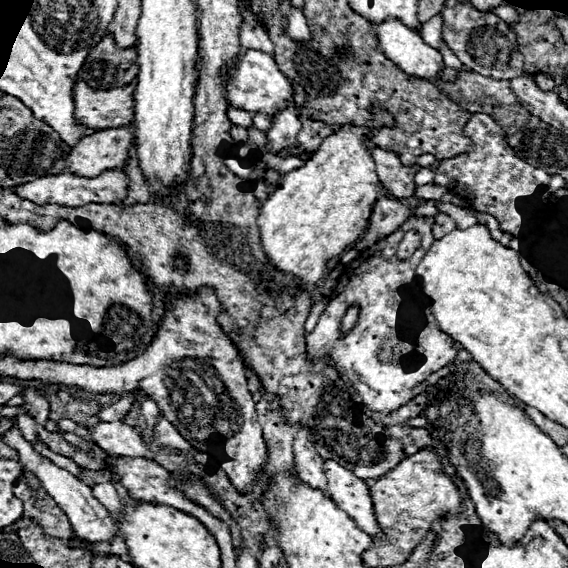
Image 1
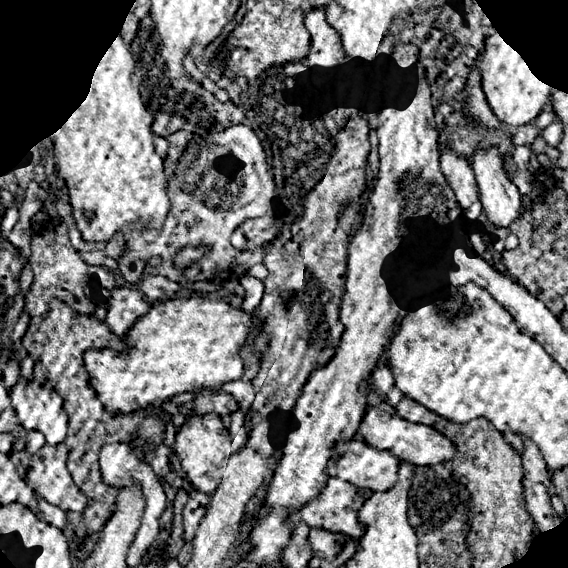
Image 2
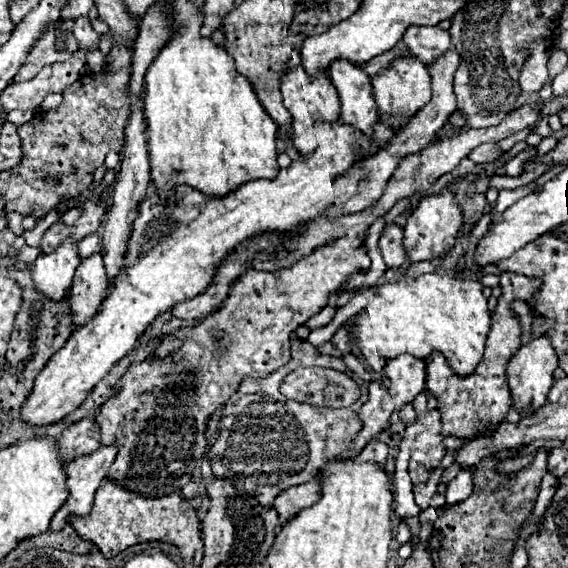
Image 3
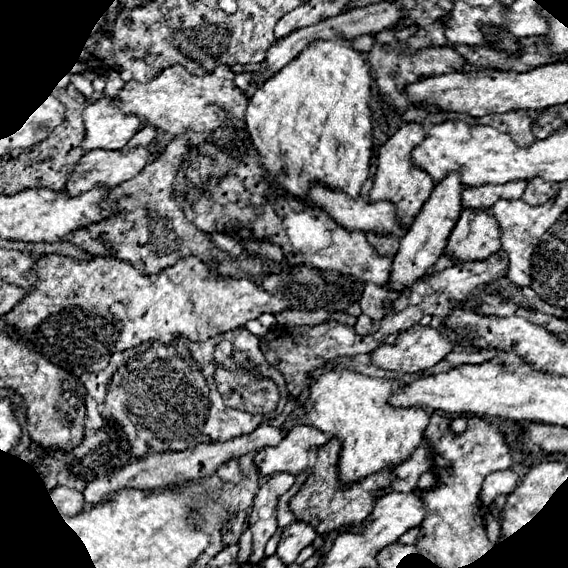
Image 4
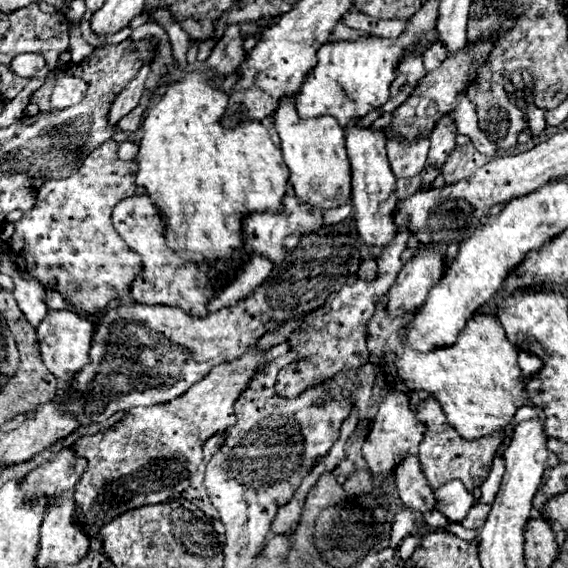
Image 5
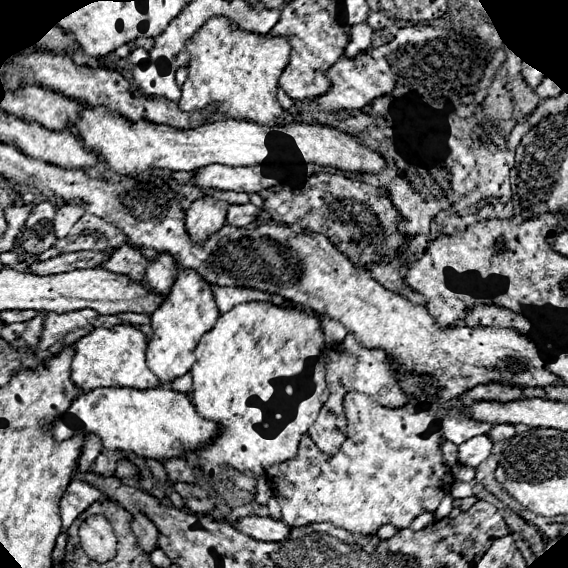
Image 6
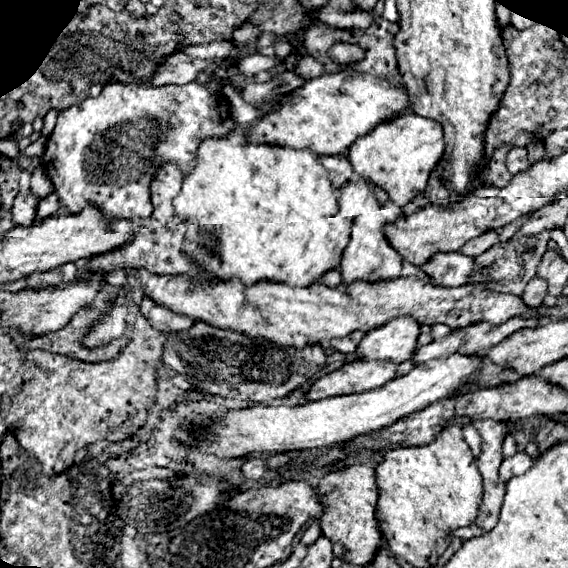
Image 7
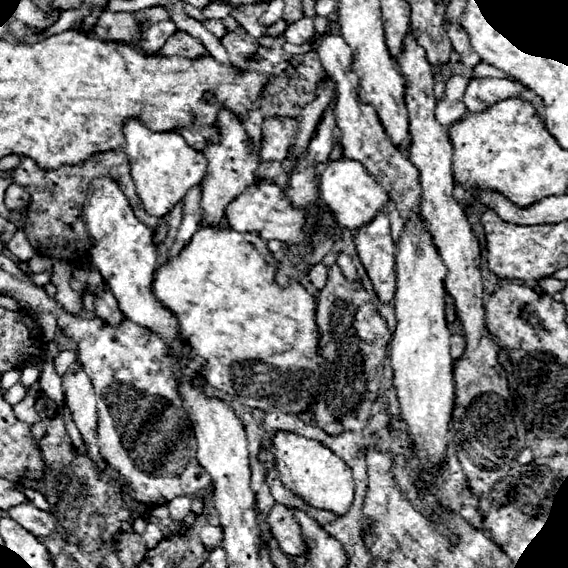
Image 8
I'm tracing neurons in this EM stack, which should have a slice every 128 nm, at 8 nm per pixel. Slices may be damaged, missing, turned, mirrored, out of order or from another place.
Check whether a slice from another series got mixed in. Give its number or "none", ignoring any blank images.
none

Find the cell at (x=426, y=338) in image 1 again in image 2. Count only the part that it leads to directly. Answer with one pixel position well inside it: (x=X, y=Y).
(x=215, y=181)

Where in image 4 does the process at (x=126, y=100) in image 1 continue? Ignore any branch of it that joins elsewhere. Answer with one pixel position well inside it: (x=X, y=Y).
(x=476, y=237)

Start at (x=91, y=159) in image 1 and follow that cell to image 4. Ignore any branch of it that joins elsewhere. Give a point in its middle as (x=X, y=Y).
(x=426, y=240)

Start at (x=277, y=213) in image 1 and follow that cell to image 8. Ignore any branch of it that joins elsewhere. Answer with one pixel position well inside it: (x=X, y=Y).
(x=508, y=149)

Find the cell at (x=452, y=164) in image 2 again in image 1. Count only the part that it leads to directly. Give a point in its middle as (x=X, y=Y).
(x=166, y=435)

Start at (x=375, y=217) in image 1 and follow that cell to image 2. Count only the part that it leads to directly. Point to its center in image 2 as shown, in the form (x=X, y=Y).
(x=155, y=289)

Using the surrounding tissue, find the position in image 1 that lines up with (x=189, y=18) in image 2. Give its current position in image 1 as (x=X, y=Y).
(x=520, y=471)

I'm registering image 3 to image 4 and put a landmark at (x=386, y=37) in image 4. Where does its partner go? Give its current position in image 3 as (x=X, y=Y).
(x=222, y=41)

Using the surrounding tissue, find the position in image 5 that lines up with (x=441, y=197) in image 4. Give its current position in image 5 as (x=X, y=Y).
(x=355, y=119)

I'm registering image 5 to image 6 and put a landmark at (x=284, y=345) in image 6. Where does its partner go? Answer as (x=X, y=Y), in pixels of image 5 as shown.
(x=231, y=250)

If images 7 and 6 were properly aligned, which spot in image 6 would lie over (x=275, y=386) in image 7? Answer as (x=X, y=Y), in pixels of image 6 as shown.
(x=350, y=198)

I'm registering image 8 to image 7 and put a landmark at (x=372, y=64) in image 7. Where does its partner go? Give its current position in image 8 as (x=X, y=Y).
(x=69, y=186)

